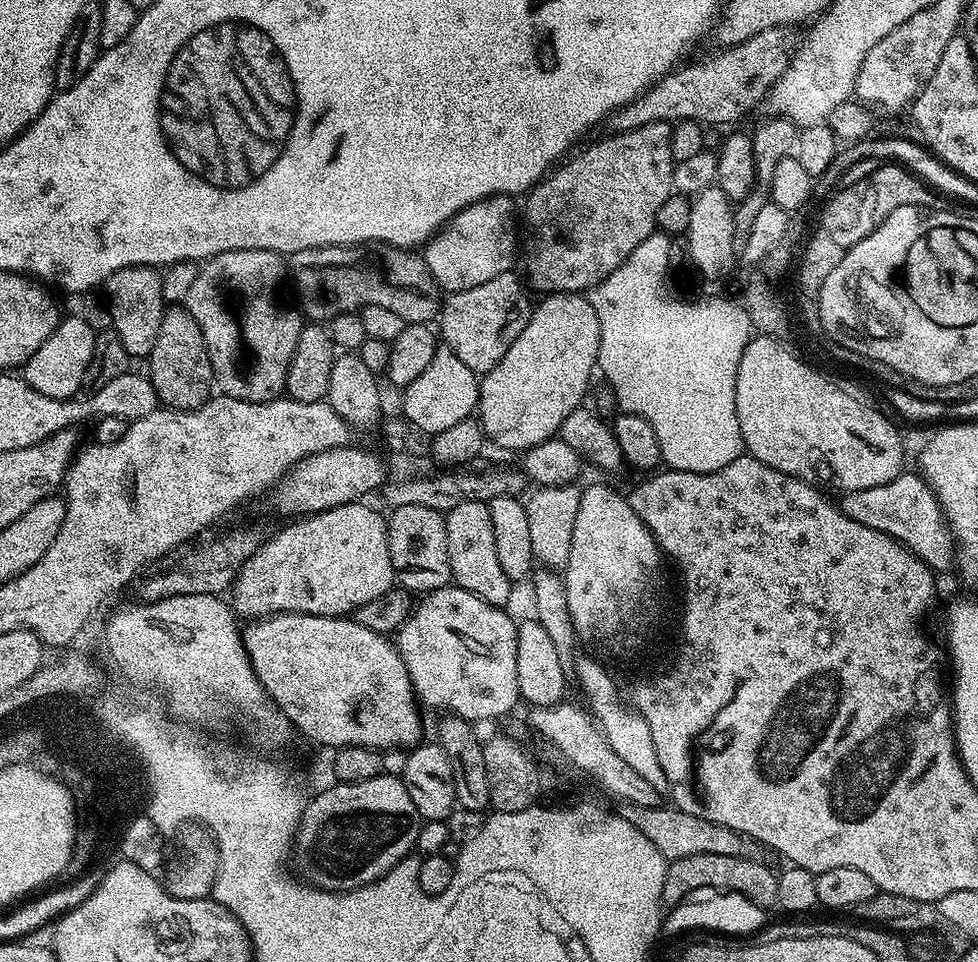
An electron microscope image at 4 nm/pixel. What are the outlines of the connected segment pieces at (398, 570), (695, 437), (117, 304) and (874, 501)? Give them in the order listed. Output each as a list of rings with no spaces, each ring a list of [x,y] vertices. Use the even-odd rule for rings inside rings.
[[[398,506],[387,513],[392,575],[399,587],[413,594],[427,594],[449,587],[452,571],[450,554],[446,550],[444,518],[445,513],[430,510],[430,506]]]
[[[656,230],[653,233],[653,236],[645,235],[641,239],[640,245],[630,254],[630,258],[626,258],[626,262],[622,262],[622,266],[618,266],[601,284],[591,289],[590,299],[598,314],[598,326],[600,327],[600,349],[596,359],[598,372],[599,375],[602,374],[608,379],[608,384],[612,387],[617,402],[620,403],[618,408],[621,413],[637,415],[639,418],[644,418],[646,422],[650,422],[651,429],[657,435],[658,446],[661,447],[660,459],[671,471],[717,472],[730,466],[730,462],[734,462],[734,458],[743,456],[746,452],[736,413],[736,375],[738,374],[738,362],[742,362],[742,354],[746,350],[748,341],[754,335],[754,329],[743,303],[736,302],[734,304],[730,300],[703,300],[703,298],[689,302],[677,300],[675,296],[671,295],[666,277],[668,275],[668,255],[674,240],[665,232]]]
[[[146,266],[123,268],[110,274],[106,281],[106,305],[112,316],[111,327],[118,334],[118,338],[122,338],[122,346],[126,346],[129,357],[148,357],[154,350],[154,342],[158,342],[158,329],[162,326],[166,311],[163,281],[163,275],[157,269]]]
[[[905,470],[898,478],[882,486],[870,486],[870,490],[843,493],[839,497],[838,507],[846,514],[846,518],[854,518],[854,522],[862,522],[862,526],[870,526],[870,530],[878,530],[898,543],[905,544],[933,573],[941,574],[954,564],[952,531],[924,477],[912,472]]]

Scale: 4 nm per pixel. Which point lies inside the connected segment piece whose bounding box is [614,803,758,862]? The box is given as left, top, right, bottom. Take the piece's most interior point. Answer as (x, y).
(675, 834)

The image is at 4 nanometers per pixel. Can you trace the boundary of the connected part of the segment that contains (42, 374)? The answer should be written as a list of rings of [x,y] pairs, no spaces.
[[[76,314],[69,318],[61,319],[54,334],[38,346],[35,354],[23,365],[22,376],[28,381],[34,390],[46,394],[50,398],[59,400],[71,400],[81,391],[86,366],[90,366],[90,354],[94,354],[94,342],[96,341],[97,329],[87,323],[83,315]]]

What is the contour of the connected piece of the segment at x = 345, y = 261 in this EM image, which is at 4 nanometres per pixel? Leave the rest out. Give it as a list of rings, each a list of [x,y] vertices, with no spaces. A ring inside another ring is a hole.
[[[347,244],[329,248],[311,248],[291,253],[286,264],[290,280],[296,283],[304,312],[316,322],[327,322],[340,312],[359,310],[367,305],[382,306],[382,310],[399,314],[405,324],[428,324],[437,319],[442,307],[442,291],[427,268],[423,255],[406,248],[391,248],[388,244]]]

